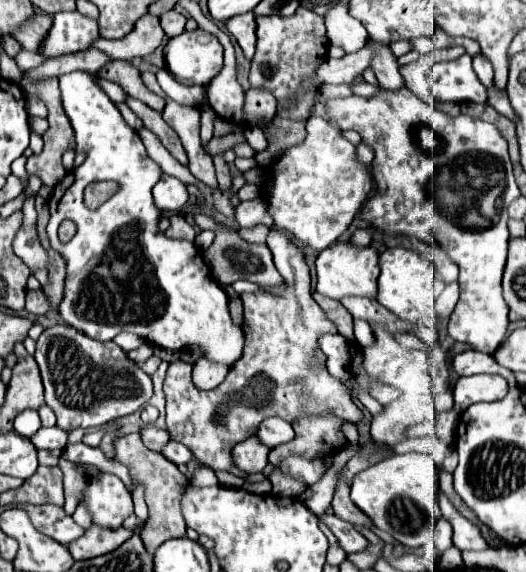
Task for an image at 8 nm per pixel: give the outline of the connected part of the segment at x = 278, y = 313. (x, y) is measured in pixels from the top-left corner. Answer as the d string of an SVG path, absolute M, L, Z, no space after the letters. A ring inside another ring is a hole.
M278 229L270 231L266 245L274 255L286 287L282 291L264 289L260 293L240 295L244 303L244 353L232 365L224 383L210 391L198 389L192 383L192 365L184 361L170 363L164 379L166 429L170 439L184 443L202 465L240 477L244 473L234 467L230 451L236 443L254 435L268 417L280 417L288 423L304 415L336 415L354 423L362 419L346 387L330 375L326 365L316 361L320 335L338 331L310 295L310 271L304 255Z

